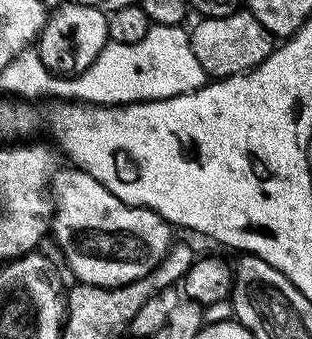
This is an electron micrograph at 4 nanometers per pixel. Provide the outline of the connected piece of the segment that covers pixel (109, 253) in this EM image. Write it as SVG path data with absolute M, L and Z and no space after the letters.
M78 167L56 168L49 184L49 196L53 202L51 229L67 265L76 273L78 280L85 285L128 285L130 281L141 279L166 255L173 244L172 226L161 215L140 205L126 205L117 195L113 195L101 182L86 170Z

